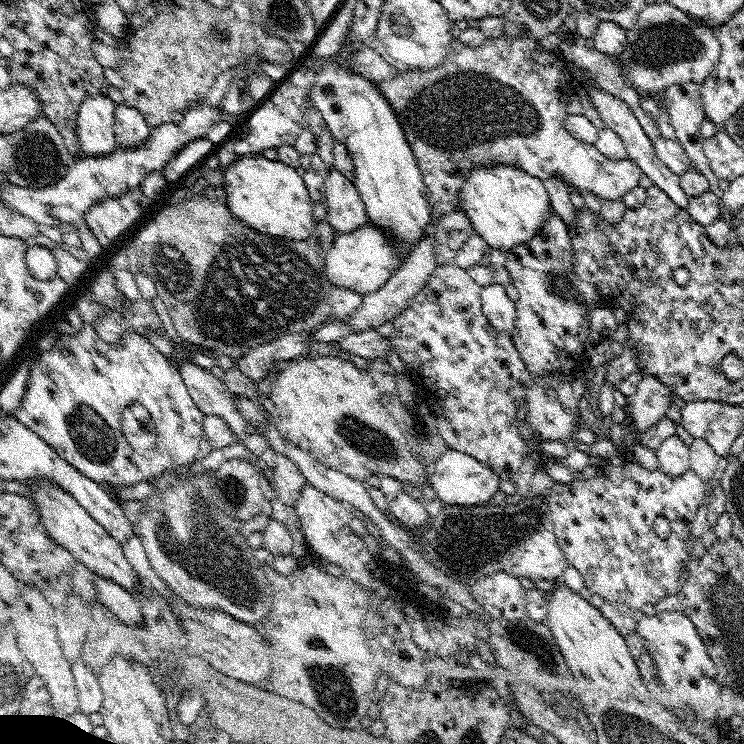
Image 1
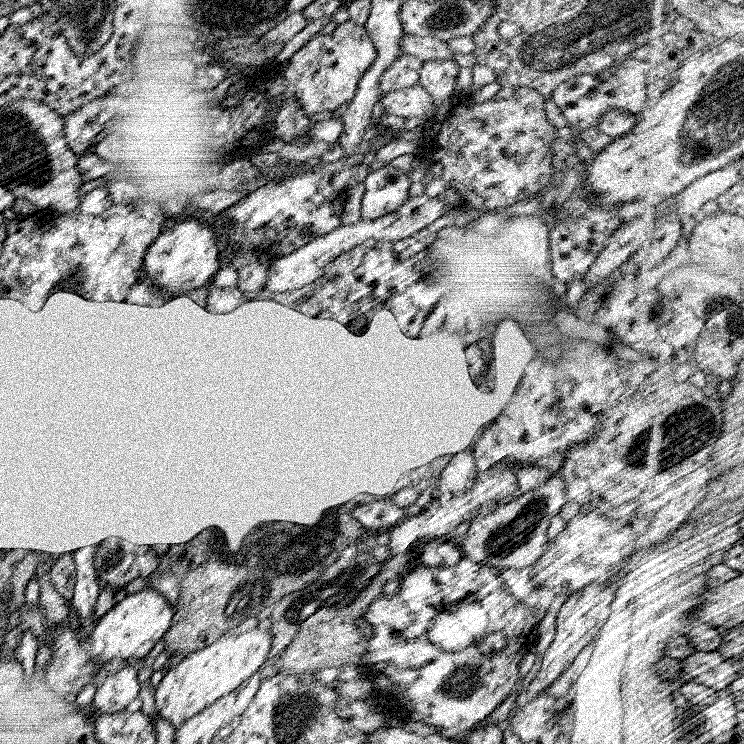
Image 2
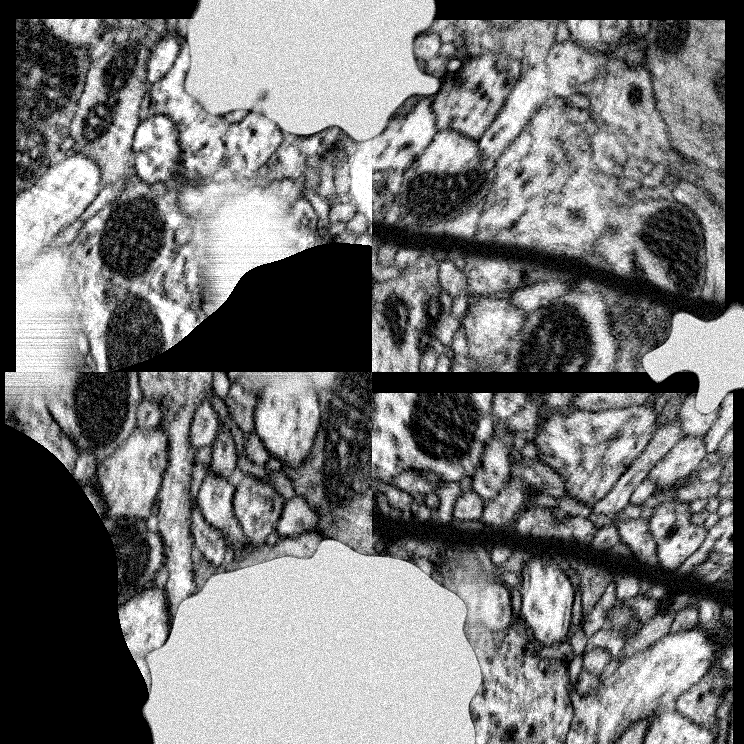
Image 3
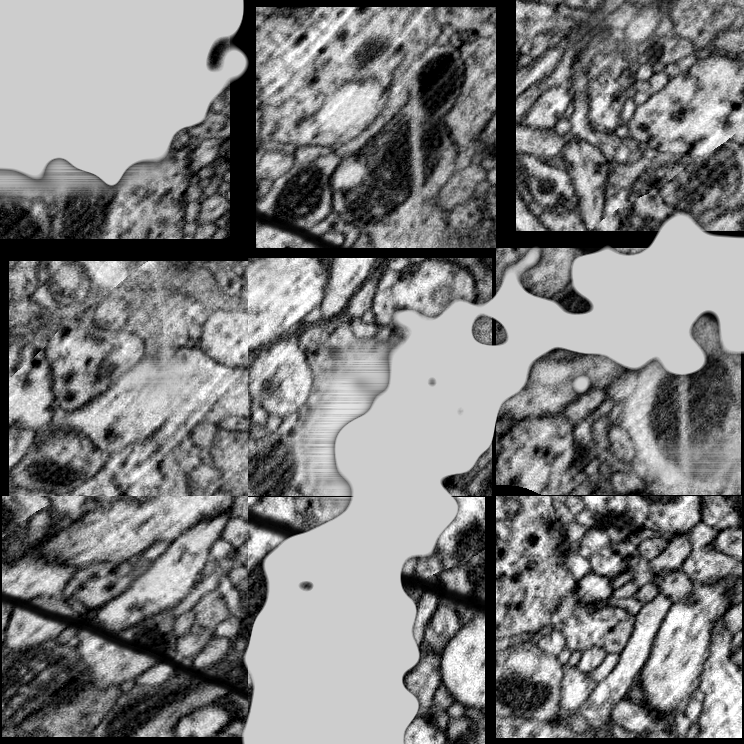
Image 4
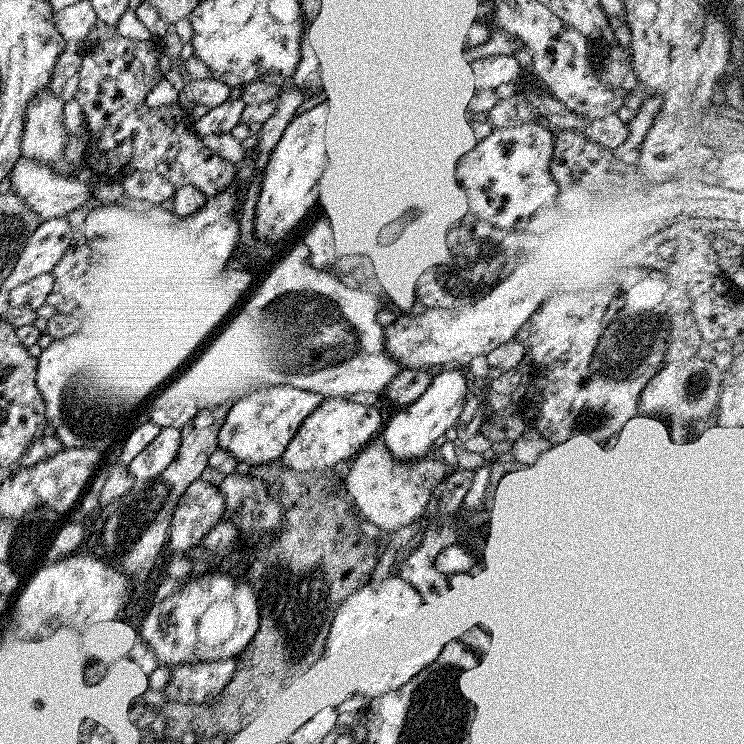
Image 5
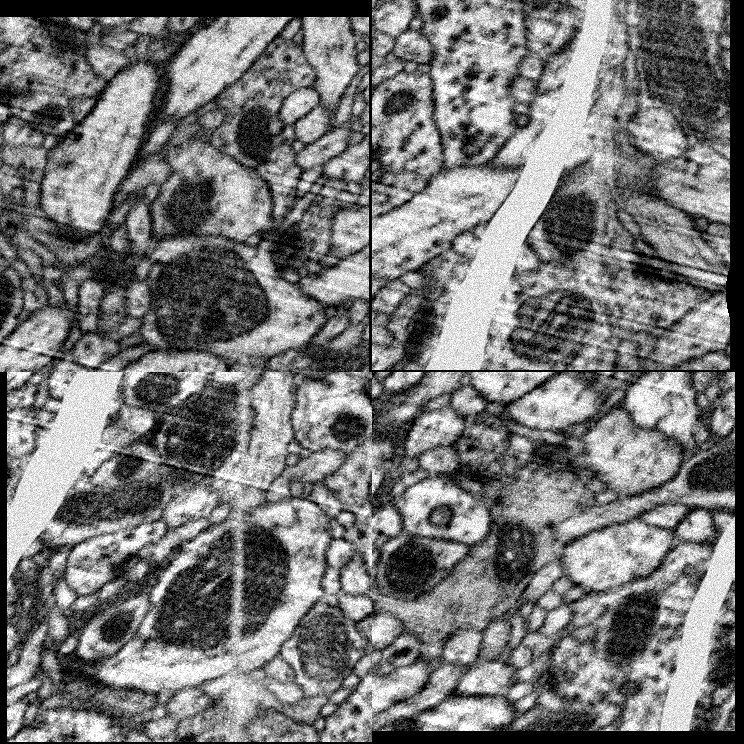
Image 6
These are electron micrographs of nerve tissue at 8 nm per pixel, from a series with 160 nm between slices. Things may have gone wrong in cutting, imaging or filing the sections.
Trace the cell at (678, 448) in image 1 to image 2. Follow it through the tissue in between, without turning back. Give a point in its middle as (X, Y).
(414, 101)

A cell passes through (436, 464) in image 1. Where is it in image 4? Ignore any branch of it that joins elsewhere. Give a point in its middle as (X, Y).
(170, 578)

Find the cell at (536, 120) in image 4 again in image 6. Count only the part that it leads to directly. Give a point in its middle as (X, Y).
(297, 105)

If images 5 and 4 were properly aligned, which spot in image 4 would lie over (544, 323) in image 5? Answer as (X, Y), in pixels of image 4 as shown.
(272, 45)

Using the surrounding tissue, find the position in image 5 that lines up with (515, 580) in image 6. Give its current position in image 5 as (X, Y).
(296, 671)

